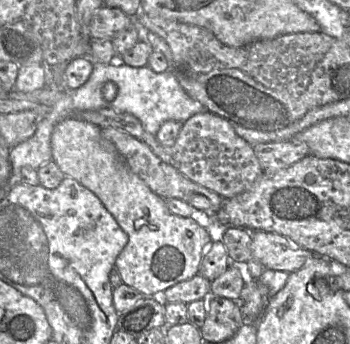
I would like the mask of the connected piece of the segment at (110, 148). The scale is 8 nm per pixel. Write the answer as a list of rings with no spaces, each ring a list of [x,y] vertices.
[[[68,118],[54,127],[50,142],[52,160],[63,174],[92,191],[127,233],[128,242],[115,261],[115,267],[124,284],[135,288],[145,296],[153,296],[199,273],[203,255],[212,242],[207,229],[192,217],[181,217],[172,213],[165,199],[154,193],[131,171],[115,145],[103,137],[99,126],[78,118]]]

